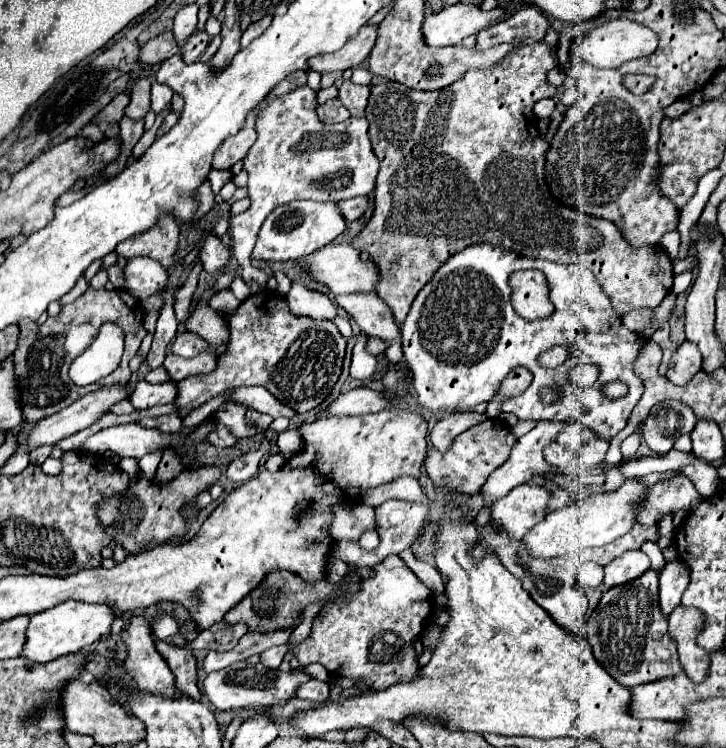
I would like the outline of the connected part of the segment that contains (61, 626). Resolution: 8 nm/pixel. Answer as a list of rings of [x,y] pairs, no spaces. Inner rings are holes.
[[[69,600],[67,604],[59,604],[55,608],[49,608],[47,612],[39,612],[29,618],[29,626],[25,634],[27,642],[23,646],[21,656],[33,664],[45,664],[59,656],[75,654],[81,648],[107,638],[113,620],[115,620],[115,614],[105,604],[77,604]]]

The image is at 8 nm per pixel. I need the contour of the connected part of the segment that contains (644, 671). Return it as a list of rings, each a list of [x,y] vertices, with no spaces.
[[[647,570],[645,576],[603,592],[601,602],[587,620],[587,640],[595,660],[625,688],[647,684],[681,670],[677,642],[667,632],[667,618],[659,612],[659,574]]]

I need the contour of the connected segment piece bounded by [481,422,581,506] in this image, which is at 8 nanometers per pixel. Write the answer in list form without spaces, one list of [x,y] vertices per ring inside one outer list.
[[[539,422],[529,434],[521,436],[521,438],[517,440],[517,444],[515,444],[515,448],[513,448],[509,460],[507,460],[501,468],[497,468],[497,470],[489,476],[489,480],[485,482],[485,486],[481,488],[481,494],[485,496],[485,504],[491,506],[495,500],[499,500],[499,496],[505,496],[511,488],[515,488],[515,486],[519,486],[519,484],[525,484],[525,482],[529,482],[531,478],[541,476],[541,474],[553,470],[553,468],[543,460],[543,448],[545,448],[547,444],[555,442],[557,436],[567,428],[567,424],[577,424],[577,426],[579,426],[581,422]]]

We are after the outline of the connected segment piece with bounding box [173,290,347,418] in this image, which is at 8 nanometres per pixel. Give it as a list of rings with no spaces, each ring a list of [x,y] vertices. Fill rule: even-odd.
[[[271,290],[249,296],[229,318],[231,342],[229,354],[219,356],[219,368],[209,376],[187,376],[177,384],[175,406],[181,418],[199,408],[213,396],[237,386],[263,386],[283,404],[297,408],[299,414],[317,408],[333,390],[343,358],[345,338],[331,320],[307,320],[291,316],[287,302]],[[293,344],[299,348],[293,348]]]

